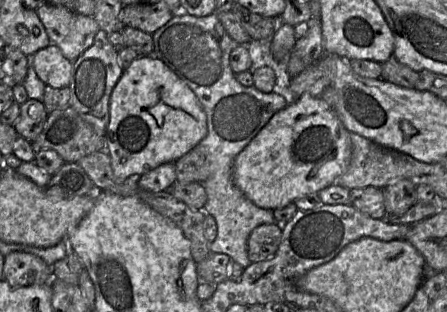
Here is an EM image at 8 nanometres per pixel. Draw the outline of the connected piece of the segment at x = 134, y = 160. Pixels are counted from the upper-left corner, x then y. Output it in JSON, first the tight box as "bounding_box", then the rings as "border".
{"bounding_box":[103,55,207,181],"border":[[[142,55],[141,57],[138,57],[137,59],[133,60],[131,64],[123,70],[120,79],[118,80],[117,84],[111,92],[109,112],[110,118],[106,132],[106,146],[105,150],[103,151],[107,151],[109,153],[113,173],[116,179],[119,181],[124,181],[131,175],[142,175],[163,163],[175,162],[178,158],[185,155],[195,146],[197,146],[207,134],[206,113],[196,94],[163,61],[154,56]]]}

